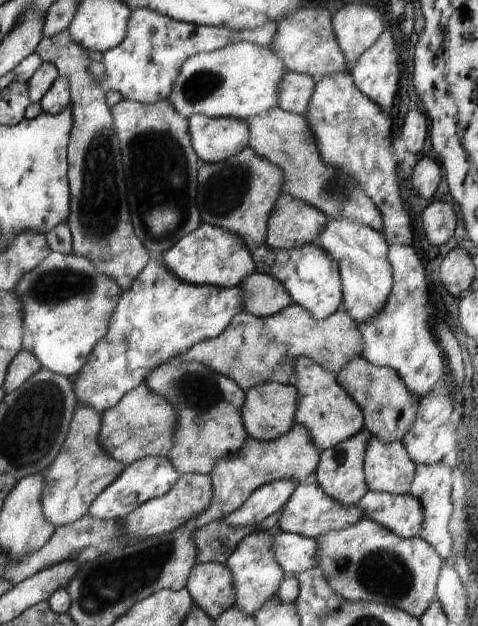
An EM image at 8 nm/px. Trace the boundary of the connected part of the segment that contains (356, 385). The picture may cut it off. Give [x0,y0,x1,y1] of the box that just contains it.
[336,355,420,441]

